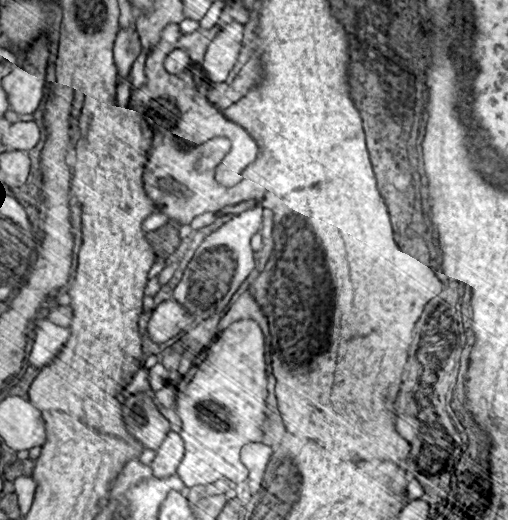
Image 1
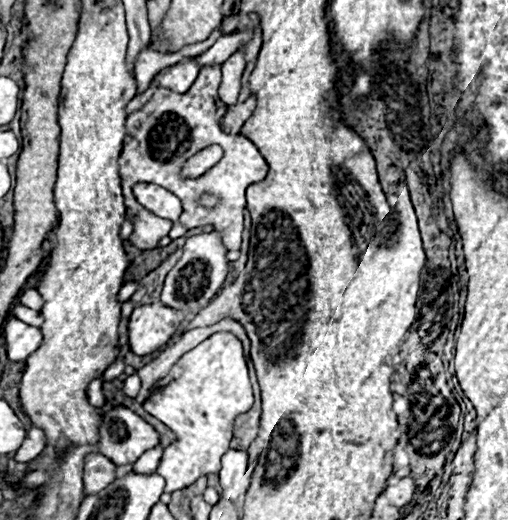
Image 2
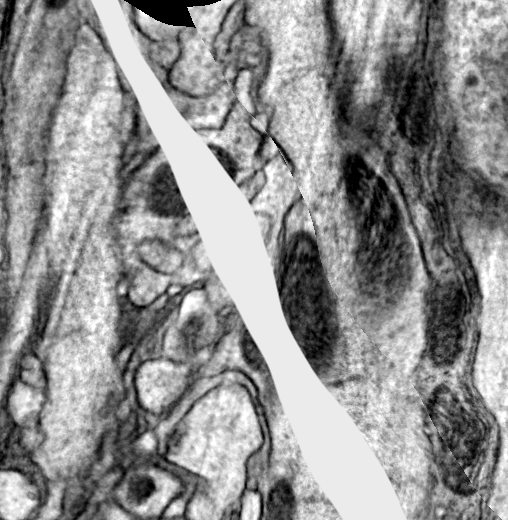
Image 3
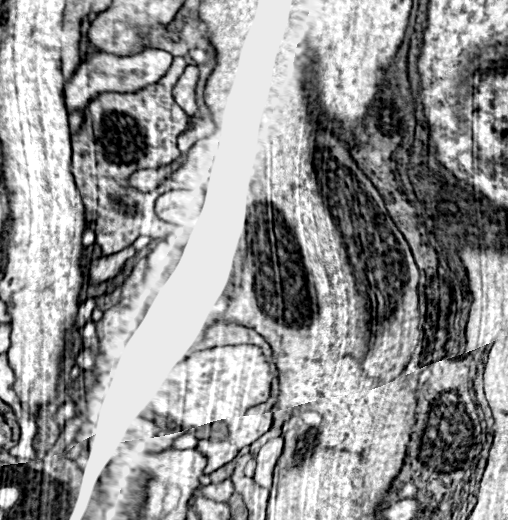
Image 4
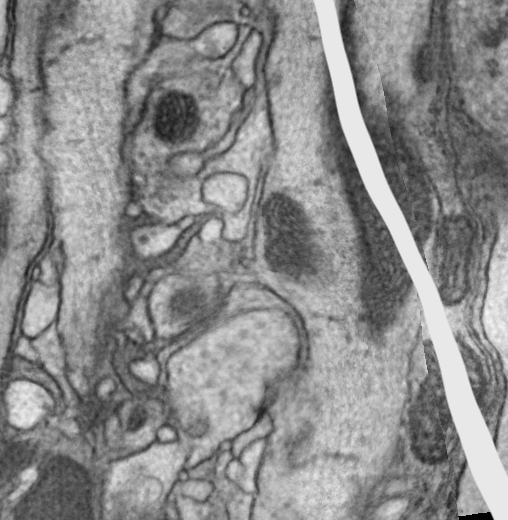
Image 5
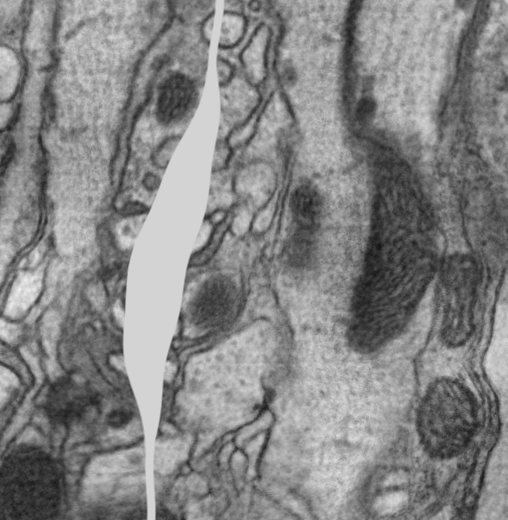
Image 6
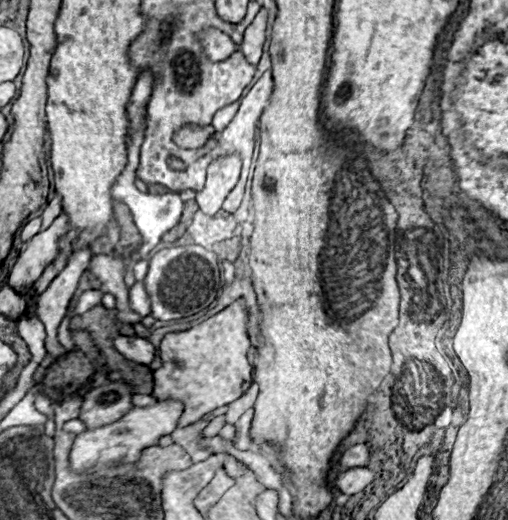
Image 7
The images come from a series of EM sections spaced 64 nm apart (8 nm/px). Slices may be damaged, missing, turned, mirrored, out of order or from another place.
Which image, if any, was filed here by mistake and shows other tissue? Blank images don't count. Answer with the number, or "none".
none

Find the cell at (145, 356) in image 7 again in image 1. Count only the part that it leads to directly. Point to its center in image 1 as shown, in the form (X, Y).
(158, 377)

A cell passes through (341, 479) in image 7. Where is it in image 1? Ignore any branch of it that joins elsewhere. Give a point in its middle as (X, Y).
(415, 515)

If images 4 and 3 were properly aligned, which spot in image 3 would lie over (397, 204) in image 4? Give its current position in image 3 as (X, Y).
(417, 209)

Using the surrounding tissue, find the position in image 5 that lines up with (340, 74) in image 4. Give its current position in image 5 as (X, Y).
(379, 23)

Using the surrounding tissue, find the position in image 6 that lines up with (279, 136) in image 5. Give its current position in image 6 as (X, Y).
(303, 125)

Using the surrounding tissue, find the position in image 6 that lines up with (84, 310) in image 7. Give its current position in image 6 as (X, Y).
(77, 332)

